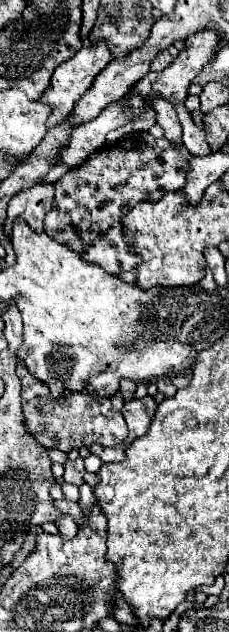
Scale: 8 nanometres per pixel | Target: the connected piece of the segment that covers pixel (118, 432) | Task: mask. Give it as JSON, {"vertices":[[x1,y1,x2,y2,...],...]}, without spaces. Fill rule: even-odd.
{"vertices":[[17,363,17,377,21,379,21,403,27,431,45,447,71,451,99,443,103,447,117,447,127,437,127,423,119,411,115,411,111,399,87,392,66,391,62,399,49,397,49,387,41,379,33,379,25,363]]}

